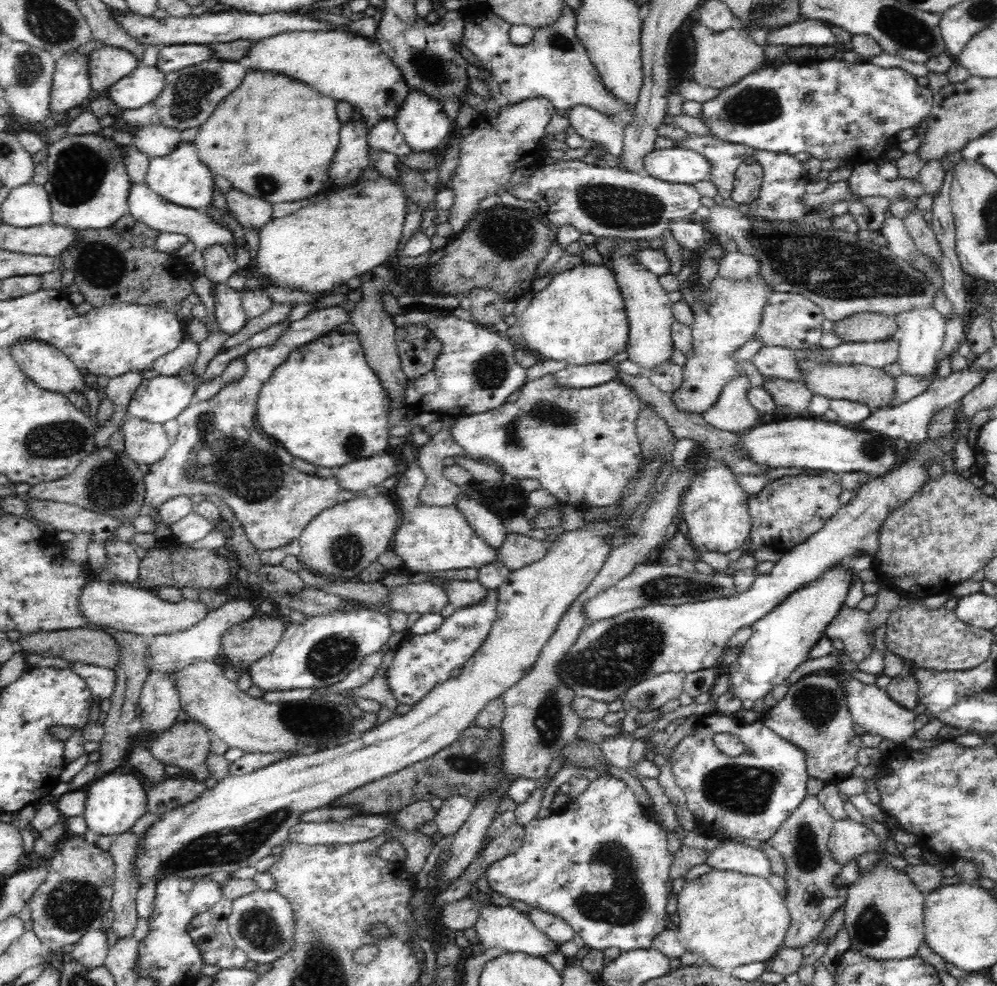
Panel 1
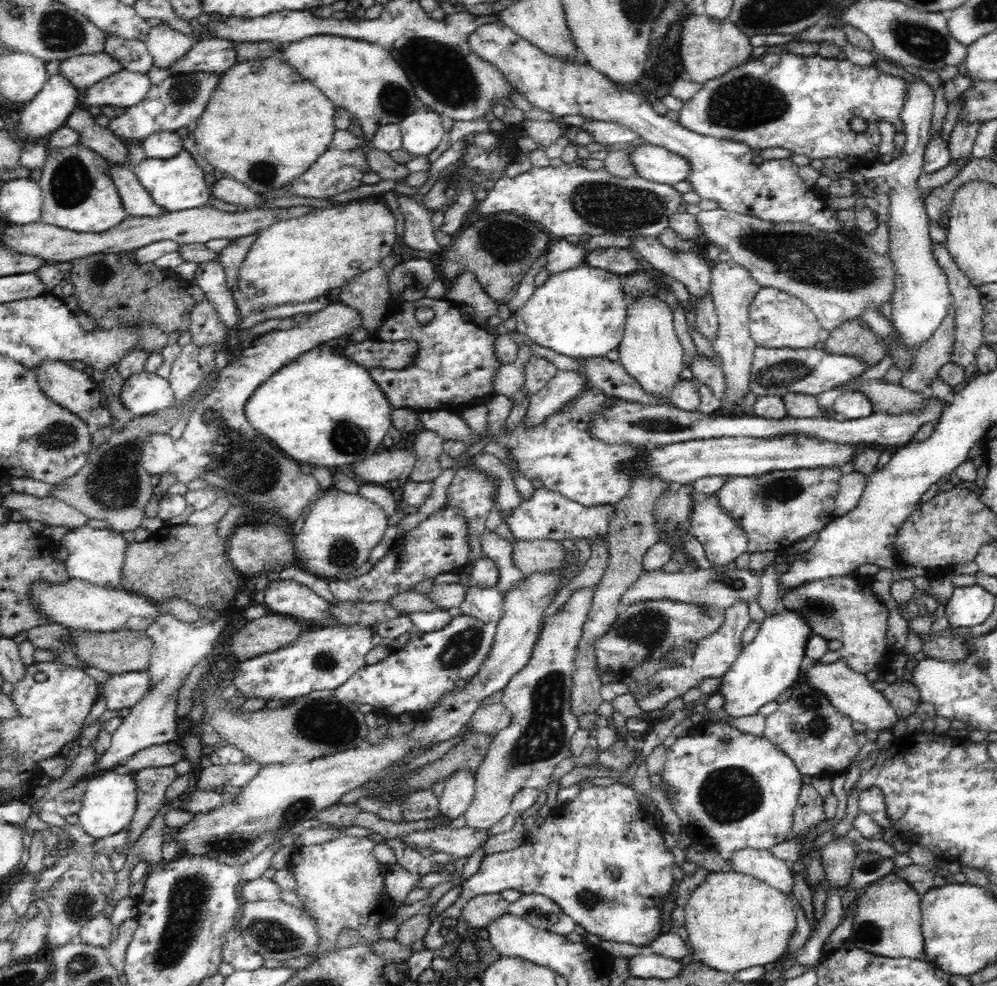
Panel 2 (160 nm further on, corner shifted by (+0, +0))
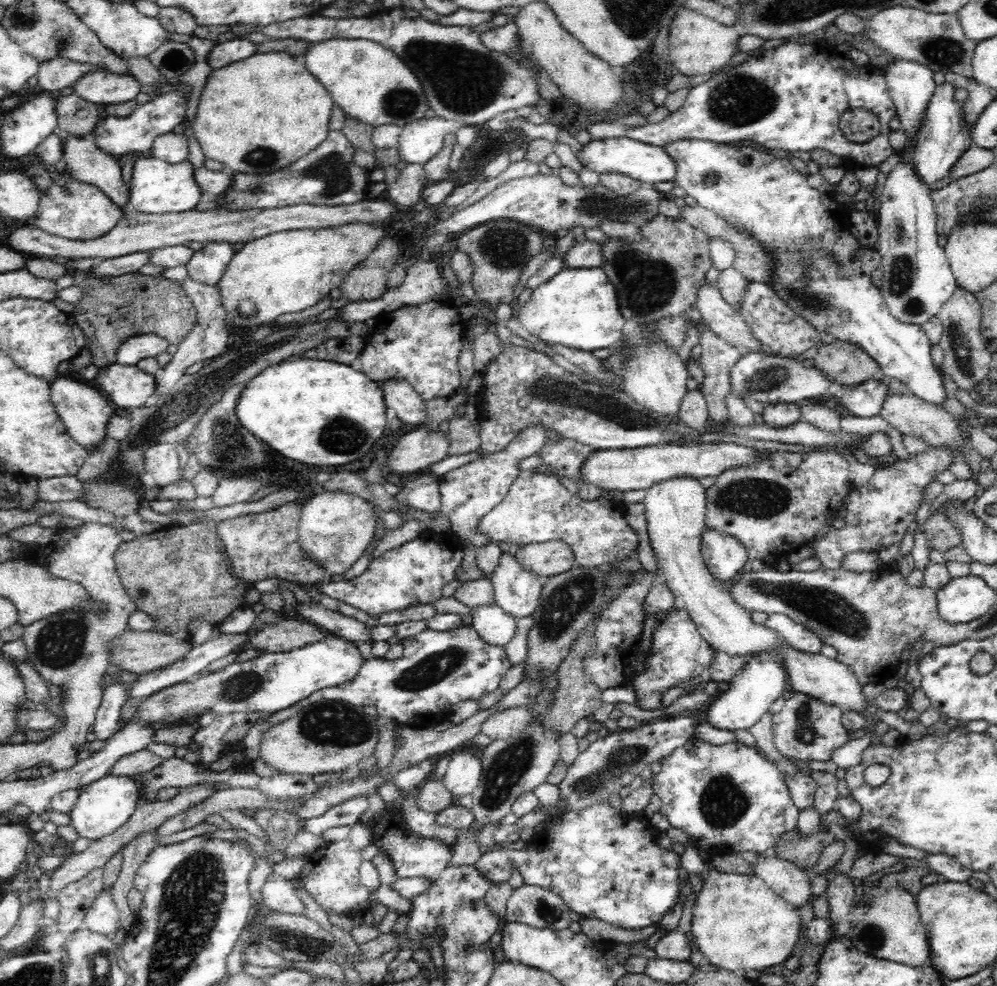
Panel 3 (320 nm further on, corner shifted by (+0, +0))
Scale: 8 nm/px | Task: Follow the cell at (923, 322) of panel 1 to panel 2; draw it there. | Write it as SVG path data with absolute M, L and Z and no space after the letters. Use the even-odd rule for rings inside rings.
M920 77L905 83L909 85L909 95L906 96L906 106L901 111L906 137L902 153L890 162L876 160L868 167L858 167L857 171L866 180L883 176L889 188L890 220L887 220L887 227L890 240L887 255L893 260L894 268L897 268L897 284L891 300L891 321L898 329L902 346L918 350L941 325L953 303L953 296L948 288L948 277L932 251L933 240L928 225L930 219L926 214L925 199L918 187L918 176L924 173L923 156L930 139L935 95L930 84Z

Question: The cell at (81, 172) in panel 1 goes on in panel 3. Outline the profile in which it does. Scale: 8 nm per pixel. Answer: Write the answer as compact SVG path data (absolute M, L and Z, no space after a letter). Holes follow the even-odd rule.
M51 165L48 168L48 176L52 178L53 183L42 191L34 223L48 234L74 241L95 240L108 234L123 217L124 211L120 205L114 204L110 197L93 184L74 180L74 177L70 176L69 169L63 165Z

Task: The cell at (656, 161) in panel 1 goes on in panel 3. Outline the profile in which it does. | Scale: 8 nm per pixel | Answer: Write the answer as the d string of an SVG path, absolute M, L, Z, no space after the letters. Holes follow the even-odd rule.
M628 137L591 140L582 145L577 152L578 160L584 168L602 172L617 172L625 174L641 183L670 182L677 175L677 164L663 147L632 140Z

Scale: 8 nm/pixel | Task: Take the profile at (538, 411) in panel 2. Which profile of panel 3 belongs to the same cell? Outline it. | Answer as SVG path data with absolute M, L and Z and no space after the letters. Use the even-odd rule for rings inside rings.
M528 424L526 428L522 428L520 432L513 440L502 450L501 452L488 453L484 457L479 457L474 462L468 462L456 470L450 470L447 474L440 477L440 495L441 495L441 512L450 519L451 530L453 530L453 536L457 538L461 545L468 543L473 544L478 549L484 544L490 542L487 536L480 534L475 526L480 523L482 518L486 517L492 509L498 504L502 503L502 500L507 496L507 492L512 487L512 484L516 481L516 478L521 474L518 465L521 460L525 460L529 456L538 453L549 440L546 437L546 431L540 424Z

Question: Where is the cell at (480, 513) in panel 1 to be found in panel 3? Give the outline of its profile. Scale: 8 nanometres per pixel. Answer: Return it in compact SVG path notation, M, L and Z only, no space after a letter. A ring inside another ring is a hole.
M505 548L490 580L494 586L495 603L504 612L520 619L536 610L548 578L525 570L515 555L509 555Z

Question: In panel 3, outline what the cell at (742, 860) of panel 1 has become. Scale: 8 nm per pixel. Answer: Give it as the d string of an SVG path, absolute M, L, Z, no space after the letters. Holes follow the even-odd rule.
M767 857L751 863L751 872L790 904L802 908L810 902L812 876L798 865L778 857Z

